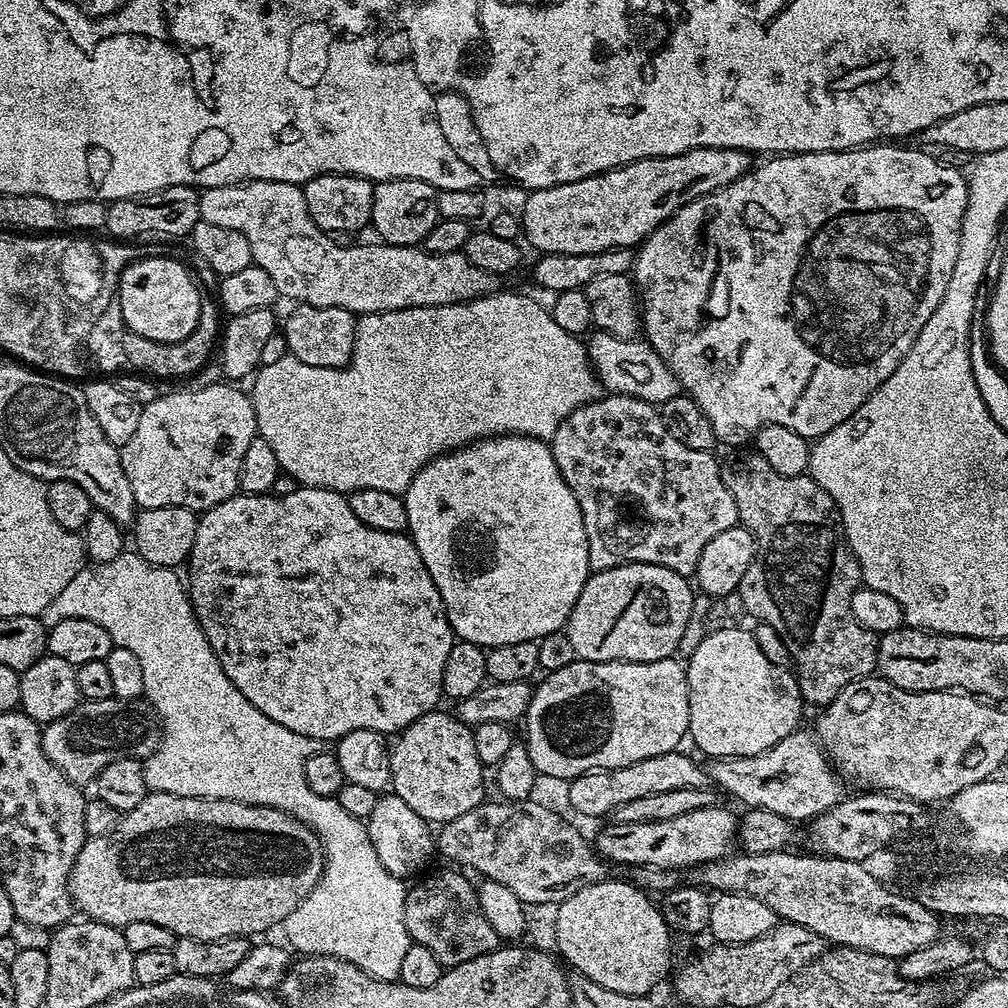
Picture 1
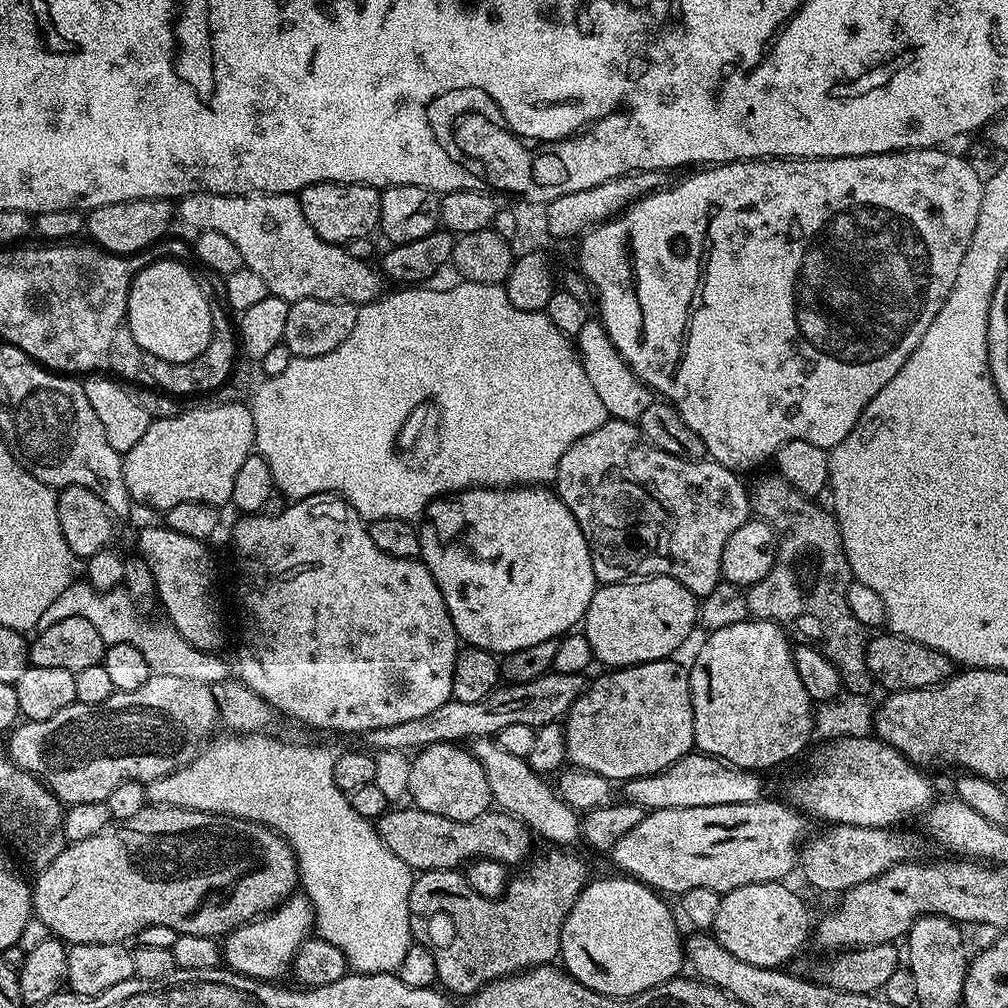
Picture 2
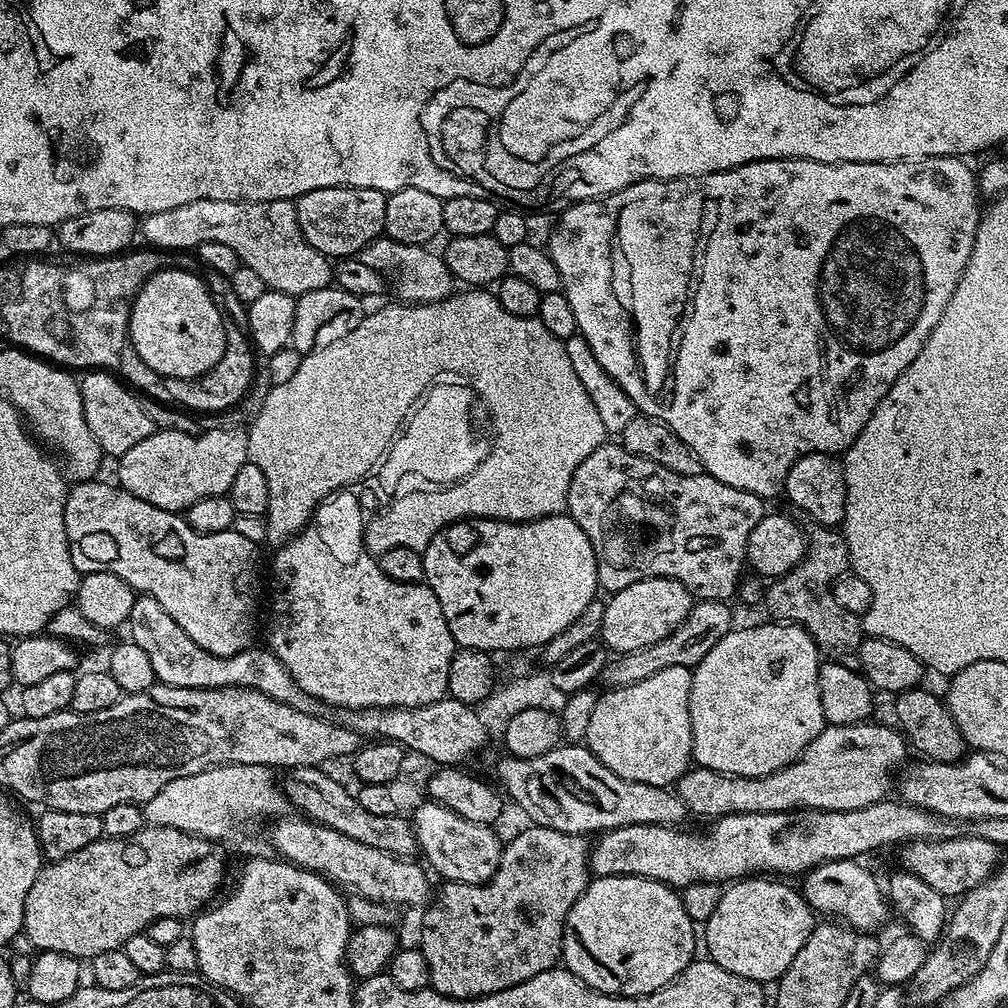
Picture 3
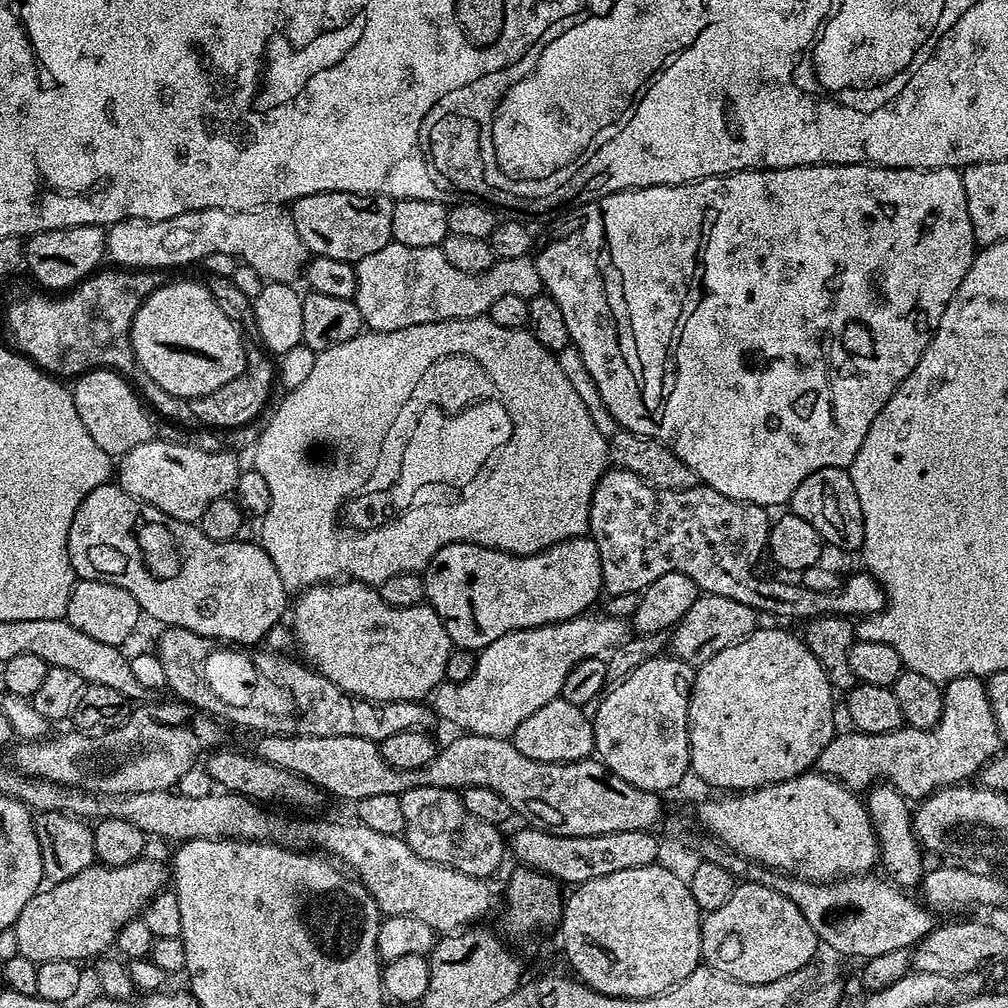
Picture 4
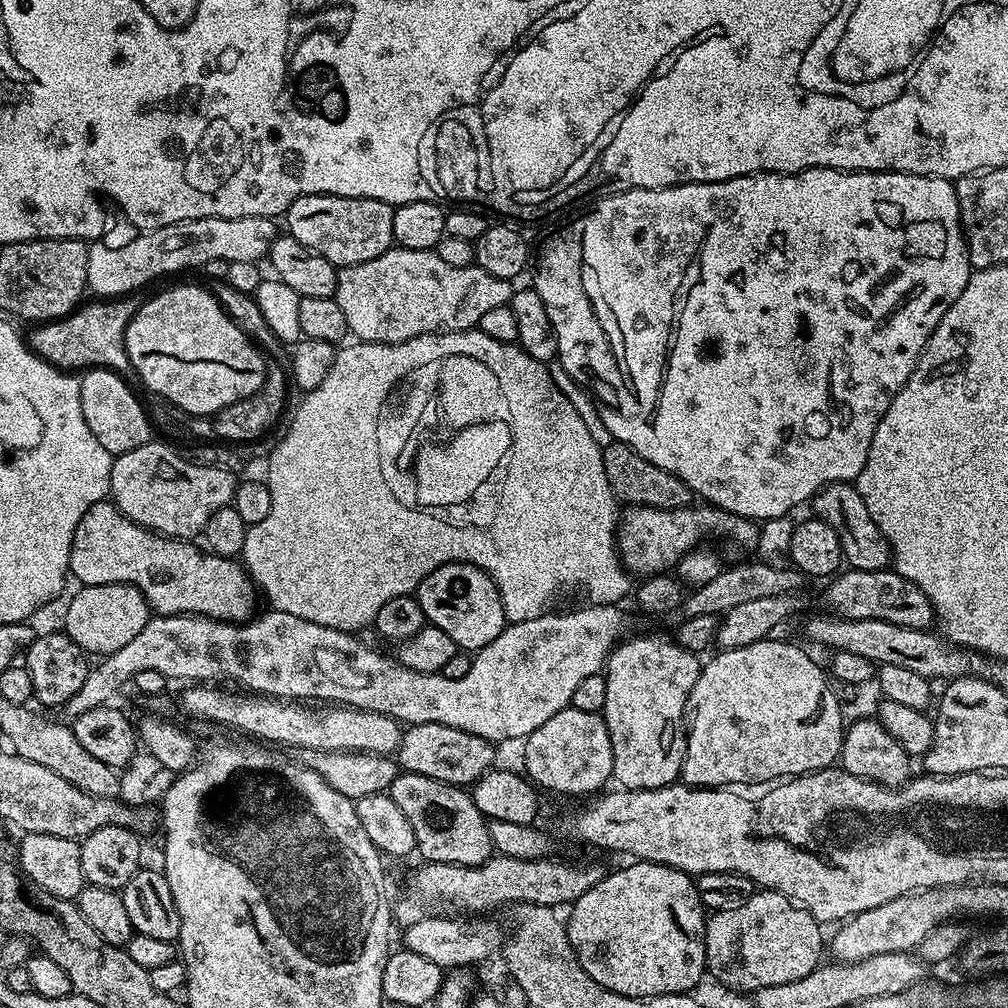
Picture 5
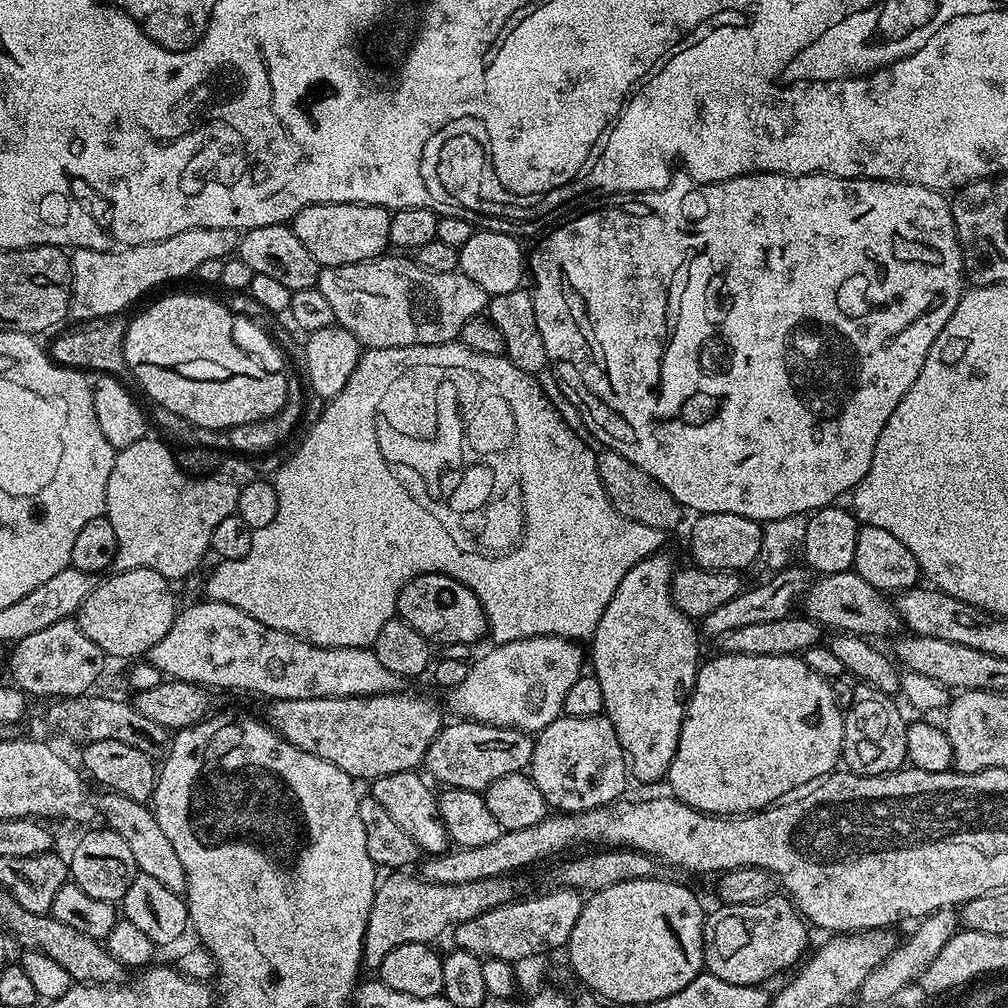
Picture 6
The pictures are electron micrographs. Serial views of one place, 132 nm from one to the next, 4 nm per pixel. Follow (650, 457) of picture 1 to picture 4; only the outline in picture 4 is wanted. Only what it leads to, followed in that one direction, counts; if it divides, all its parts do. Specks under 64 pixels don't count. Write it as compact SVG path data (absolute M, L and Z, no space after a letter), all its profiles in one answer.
M615 466L609 467L601 476L588 511L588 532L590 539L598 546L604 579L602 588L608 596L631 592L639 594L650 586L650 582L662 578L662 574L677 572L686 574L686 578L699 586L701 593L734 598L734 602L742 602L742 606L750 606L757 613L773 612L784 620L811 622L822 616L863 618L884 611L884 588L864 570L854 573L849 580L847 577L840 588L834 590L834 594L818 594L818 590L810 590L802 582L791 584L788 580L759 580L752 576L760 555L765 555L769 527L769 509L760 504L747 504L726 498L726 494L718 494L718 490L707 486L697 486L681 492L653 488L641 476Z

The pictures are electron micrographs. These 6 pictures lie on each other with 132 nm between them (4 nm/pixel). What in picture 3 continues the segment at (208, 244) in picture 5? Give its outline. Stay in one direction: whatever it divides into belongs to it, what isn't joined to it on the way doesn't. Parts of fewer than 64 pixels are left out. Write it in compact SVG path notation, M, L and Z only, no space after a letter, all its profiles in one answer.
M199 200L143 217L138 232L148 243L145 245L166 252L196 250L202 242L223 242L238 254L243 267L255 270L262 277L269 290L294 297L310 290L322 290L334 280L329 257L306 242L298 226L296 205L290 200L249 204L244 200Z

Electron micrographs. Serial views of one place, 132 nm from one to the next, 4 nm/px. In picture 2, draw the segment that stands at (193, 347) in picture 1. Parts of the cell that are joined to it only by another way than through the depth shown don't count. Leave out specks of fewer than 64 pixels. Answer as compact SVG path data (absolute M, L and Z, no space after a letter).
M223 303L212 304L212 337L210 346L198 358L190 362L166 362L162 358L154 358L150 355L144 356L146 374L150 374L152 384L159 391L167 392L173 398L180 396L196 396L199 392L216 392L232 376L232 367L236 364L236 352L238 356L238 332L228 321L230 312Z

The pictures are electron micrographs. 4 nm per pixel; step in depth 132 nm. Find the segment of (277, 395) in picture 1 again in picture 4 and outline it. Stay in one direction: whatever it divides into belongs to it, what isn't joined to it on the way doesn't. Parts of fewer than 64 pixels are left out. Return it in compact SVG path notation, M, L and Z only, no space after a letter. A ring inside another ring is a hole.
M485 314L474 318L462 318L461 320L426 322L422 326L406 326L406 330L390 330L389 332L364 330L359 336L350 338L350 342L342 342L338 346L330 346L324 352L318 352L314 367L310 375L307 376L306 382L302 382L302 386L291 389L285 396L288 397L276 409L274 409L275 407L271 409L271 412L273 411L272 417L267 417L262 434L258 438L254 449L254 455L256 455L254 470L258 474L262 474L262 478L266 478L266 482L270 486L270 510L266 510L266 514L259 521L260 537L258 537L258 543L261 548L266 550L266 554L270 554L270 562L274 562L274 567L278 569L278 578L282 578L282 582L288 588L289 593L299 594L304 589L312 588L316 584L340 582L345 578L352 582L378 586L390 578L401 576L407 572L420 574L428 567L434 554L438 554L438 550L442 550L442 546L450 546L458 542L502 550L515 556L529 556L542 551L543 548L549 548L560 540L570 540L573 536L583 536L588 532L588 511L590 510L592 495L601 476L604 475L610 464L608 437L598 434L598 426L594 426L594 418L590 418L590 410L586 410L582 398L578 398L574 385L570 383L570 378L566 378L557 353L551 352L546 346L542 346L542 342L538 342L538 338L534 338L527 328L498 326L498 322L494 322ZM459 362L471 363L480 367L484 376L488 378L490 388L500 396L502 402L518 404L516 414L518 414L518 418L522 418L522 422L514 414L511 414L510 423L502 422L500 424L500 428L502 428L500 444L494 448L488 462L478 472L471 476L466 468L464 470L452 470L452 466L444 466L444 468L438 468L438 470L442 470L440 478L444 478L444 470L448 470L446 472L448 476L464 472L464 476L469 478L467 480L468 500L472 500L472 496L476 496L476 492L480 492L480 488L484 488L484 484L488 484L488 480L492 480L492 476L496 476L496 468L500 468L500 464L504 464L504 452L508 452L508 448L512 448L512 440L516 440L516 434L518 434L522 438L522 442L520 442L522 454L518 454L518 470L504 470L504 472L500 470L500 498L520 498L520 502L514 502L514 506L488 506L488 512L486 512L486 506L484 508L452 507L444 512L433 510L433 508L424 508L424 511L420 511L418 508L418 492L422 492L424 482L432 482L432 480L440 480L440 478L436 478L434 474L418 474L416 464L412 464L412 442L416 438L428 438L428 434L436 432L434 414L438 414L438 418L452 418L454 420L456 416L470 412L470 416L474 418L474 426L478 426L478 422L480 422L480 414L472 410L472 400L460 406L460 400L454 398L456 408L452 408L452 406L446 406L438 398L436 388L454 388L454 386L462 388L462 386L458 386L460 380L456 380L456 384L454 384L454 378L450 376L450 364ZM499 386L510 386L512 400L504 400L504 398L508 398L508 394L504 394L504 388L500 390Z

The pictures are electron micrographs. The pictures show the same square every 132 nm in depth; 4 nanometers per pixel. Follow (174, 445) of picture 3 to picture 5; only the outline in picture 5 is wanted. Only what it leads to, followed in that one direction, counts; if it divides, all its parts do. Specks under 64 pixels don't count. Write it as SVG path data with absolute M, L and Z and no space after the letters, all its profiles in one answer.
M149 442L138 446L138 450L130 450L126 454L115 457L112 461L112 473L110 474L110 499L118 510L122 510L122 514L126 514L126 518L130 518L135 524L141 524L143 528L156 532L159 536L168 536L171 540L191 541L193 538L199 537L204 531L206 522L210 522L210 514L214 514L214 510L222 510L229 507L232 503L232 496L236 492L238 483L237 477L232 477L224 468L215 468L212 464L195 464L192 460L187 460L184 456L179 456L174 449L168 444L156 444L157 442Z

